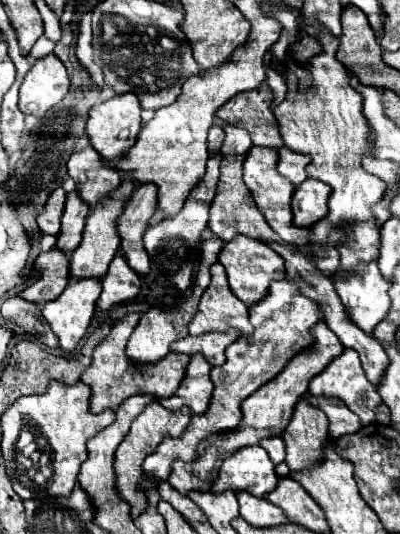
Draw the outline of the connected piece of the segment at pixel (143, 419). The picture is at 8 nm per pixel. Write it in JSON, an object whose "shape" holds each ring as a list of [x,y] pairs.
{"shape":[[[151,402],[131,424],[131,430],[127,432],[127,436],[123,438],[123,442],[119,444],[117,452],[115,452],[115,474],[117,474],[117,482],[115,482],[115,490],[117,494],[129,502],[131,506],[131,516],[137,518],[145,508],[147,508],[147,500],[145,496],[137,490],[137,484],[139,480],[143,478],[143,470],[141,470],[141,464],[143,460],[155,452],[155,448],[165,440],[165,438],[181,438],[181,434],[185,432],[187,424],[191,420],[191,414],[187,408],[183,408],[181,412],[173,414],[169,410],[165,410],[159,402]]]}

